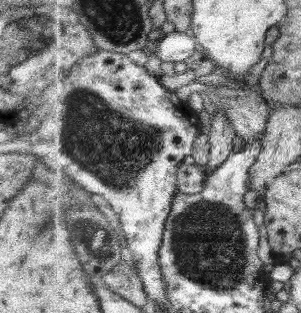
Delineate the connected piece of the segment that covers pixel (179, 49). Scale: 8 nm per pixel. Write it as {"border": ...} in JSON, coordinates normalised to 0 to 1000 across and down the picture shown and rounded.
{"border":[[[571,102],[522,131],[518,182],[545,201],[605,201],[651,169],[654,125],[635,102]]]}

